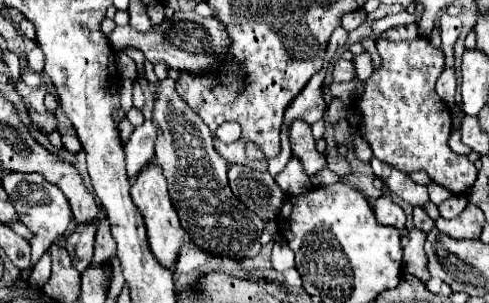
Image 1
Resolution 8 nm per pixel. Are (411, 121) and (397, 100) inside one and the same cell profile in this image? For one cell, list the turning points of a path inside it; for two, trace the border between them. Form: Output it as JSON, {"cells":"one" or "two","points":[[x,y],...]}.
{"cells":"one","points":[[404,111]]}

